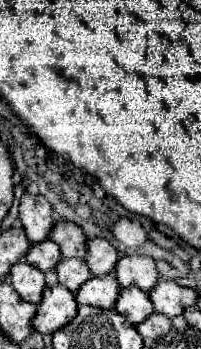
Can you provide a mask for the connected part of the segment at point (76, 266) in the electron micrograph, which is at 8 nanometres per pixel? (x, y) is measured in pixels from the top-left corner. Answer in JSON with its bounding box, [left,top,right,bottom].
[57,258,91,292]

